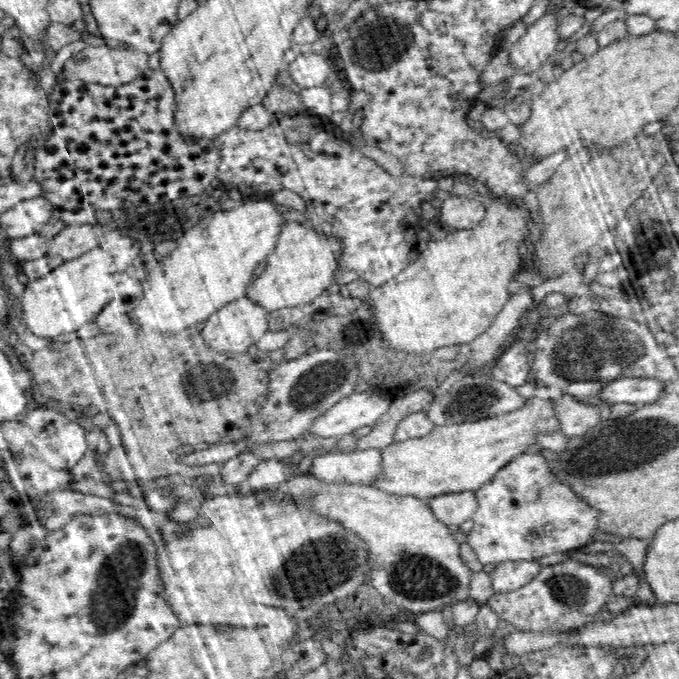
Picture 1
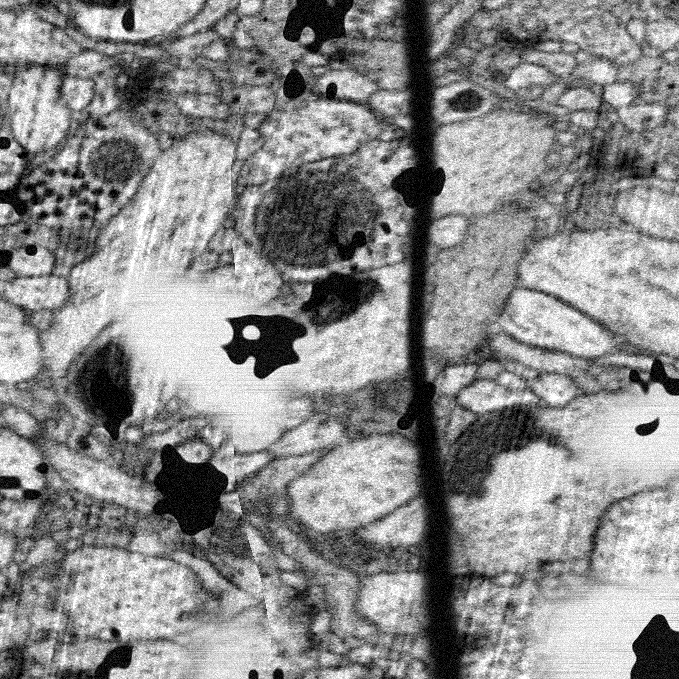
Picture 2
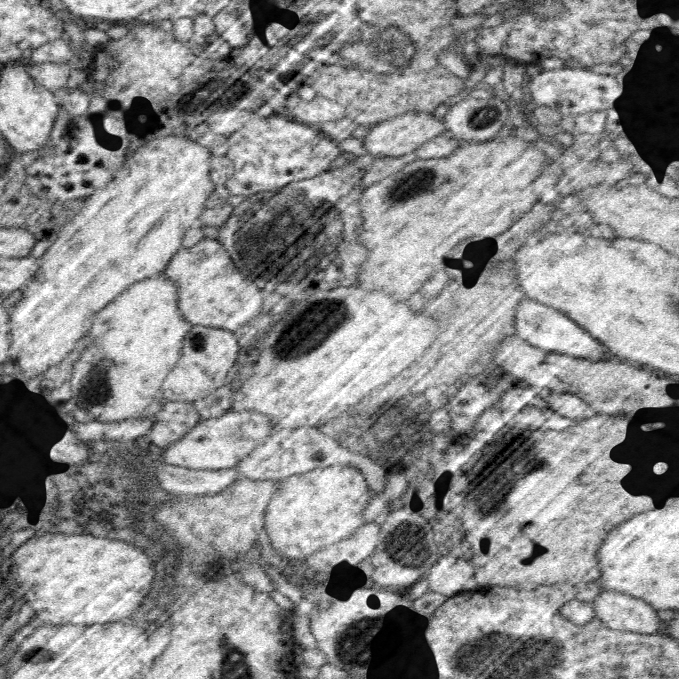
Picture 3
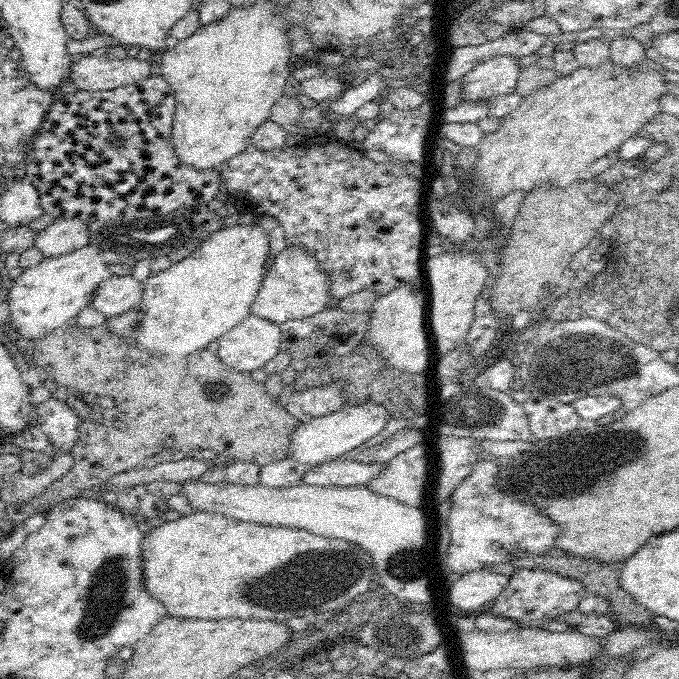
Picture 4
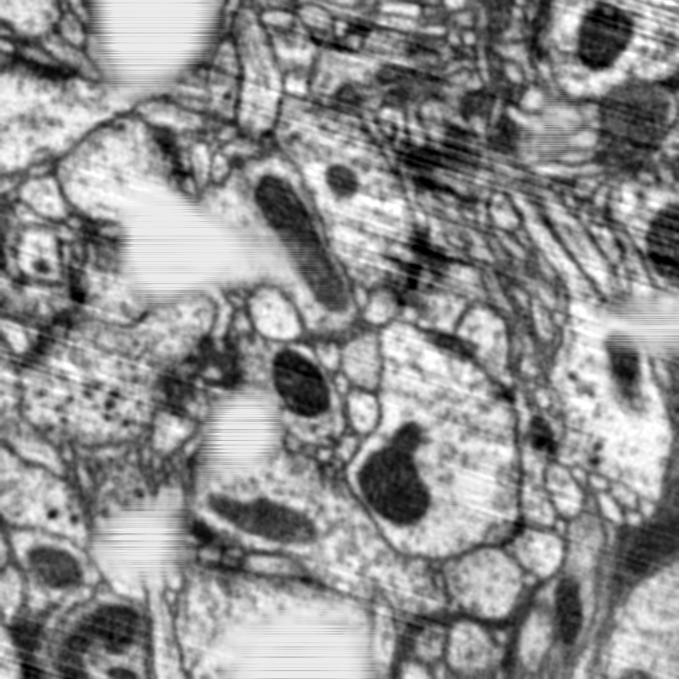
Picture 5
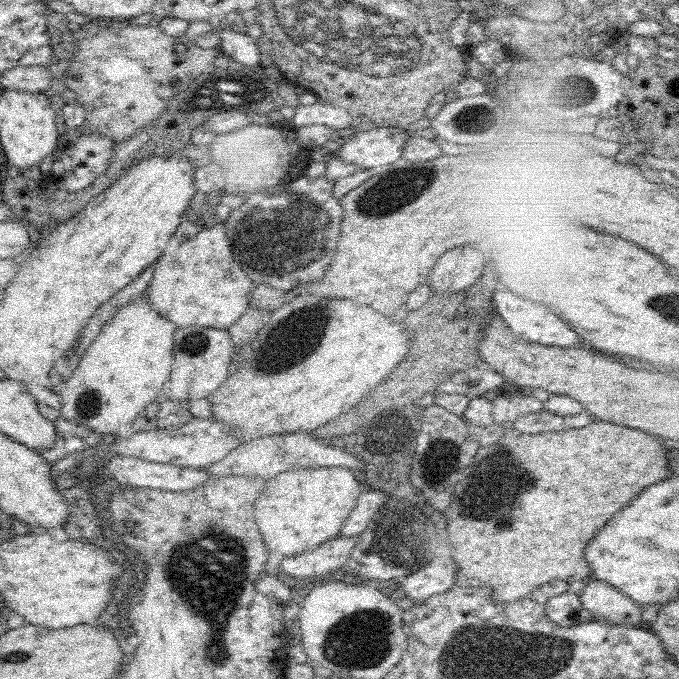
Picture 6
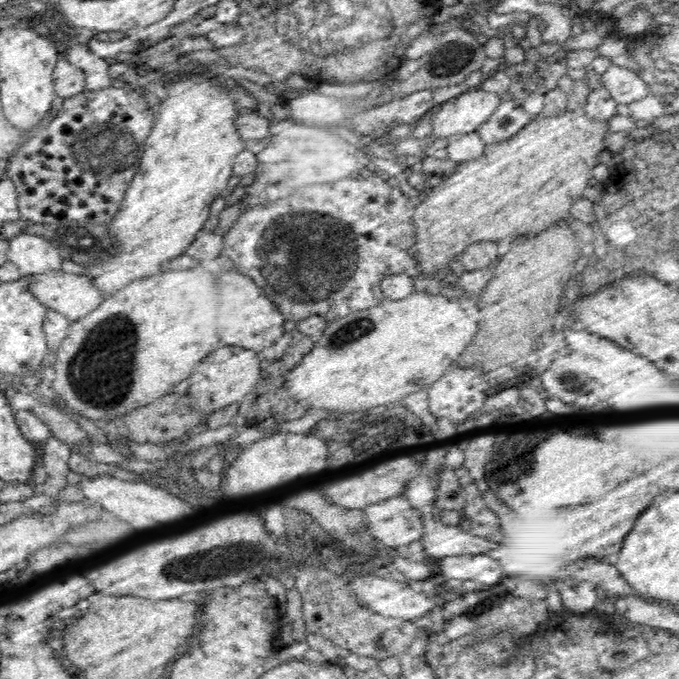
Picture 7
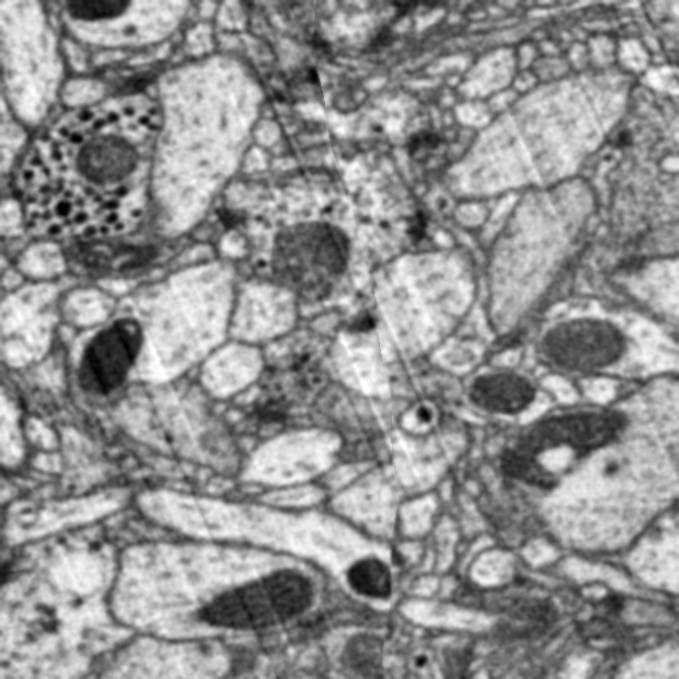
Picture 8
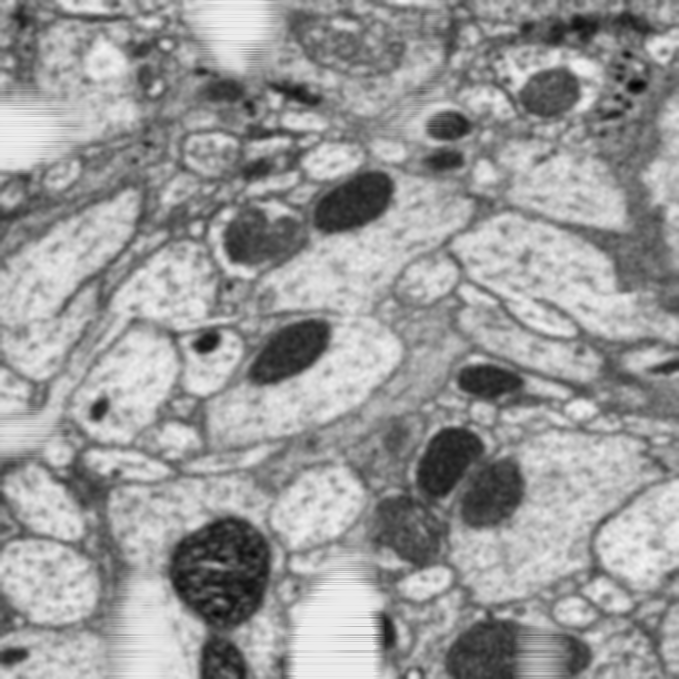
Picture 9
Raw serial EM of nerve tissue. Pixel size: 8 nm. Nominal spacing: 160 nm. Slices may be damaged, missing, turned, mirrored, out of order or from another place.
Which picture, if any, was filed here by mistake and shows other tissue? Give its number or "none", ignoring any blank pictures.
5

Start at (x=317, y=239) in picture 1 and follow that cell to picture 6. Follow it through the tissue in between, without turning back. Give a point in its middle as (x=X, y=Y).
(x=200, y=284)

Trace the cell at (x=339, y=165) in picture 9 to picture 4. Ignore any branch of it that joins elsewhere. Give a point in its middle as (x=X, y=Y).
(x=497, y=76)

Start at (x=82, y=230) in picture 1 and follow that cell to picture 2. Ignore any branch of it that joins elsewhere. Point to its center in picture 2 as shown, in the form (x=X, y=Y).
(x=25, y=261)

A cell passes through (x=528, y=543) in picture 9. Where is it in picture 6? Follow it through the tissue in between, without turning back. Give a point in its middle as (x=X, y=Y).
(x=524, y=511)

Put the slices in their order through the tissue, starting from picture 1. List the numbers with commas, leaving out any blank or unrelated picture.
1, 4, 8, 7, 2, 3, 6, 9

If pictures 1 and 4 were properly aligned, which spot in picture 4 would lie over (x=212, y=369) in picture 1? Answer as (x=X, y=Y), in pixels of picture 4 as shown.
(x=231, y=379)

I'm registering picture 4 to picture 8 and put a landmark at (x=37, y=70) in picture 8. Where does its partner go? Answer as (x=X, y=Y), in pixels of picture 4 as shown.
(x=41, y=51)

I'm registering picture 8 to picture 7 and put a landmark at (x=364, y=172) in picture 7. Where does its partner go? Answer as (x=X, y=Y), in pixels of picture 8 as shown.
(x=359, y=142)

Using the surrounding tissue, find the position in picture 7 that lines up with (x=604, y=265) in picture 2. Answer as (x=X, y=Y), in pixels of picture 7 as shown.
(x=625, y=302)

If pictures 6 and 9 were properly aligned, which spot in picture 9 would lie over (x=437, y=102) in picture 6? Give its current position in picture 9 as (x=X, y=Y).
(x=420, y=103)

